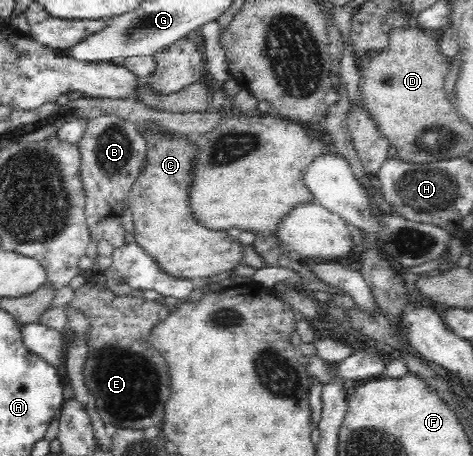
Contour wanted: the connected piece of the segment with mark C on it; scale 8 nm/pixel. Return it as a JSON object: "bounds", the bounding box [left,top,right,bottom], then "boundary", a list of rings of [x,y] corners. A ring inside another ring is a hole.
{"bounds":[127,129,244,280],"boundary":[[[138,129],[138,135],[142,137],[146,144],[146,155],[144,158],[144,165],[138,174],[135,184],[133,184],[132,189],[130,190],[129,196],[127,197],[127,204],[129,212],[133,215],[133,221],[135,223],[135,232],[134,236],[137,240],[137,245],[140,248],[143,248],[144,252],[147,252],[147,255],[151,256],[156,263],[160,265],[160,268],[165,271],[168,275],[173,276],[174,278],[185,278],[191,280],[194,278],[207,278],[207,276],[213,276],[213,274],[219,274],[219,272],[225,272],[227,270],[233,270],[236,266],[244,264],[243,252],[241,252],[241,243],[238,239],[232,238],[224,230],[210,230],[206,228],[203,224],[200,224],[199,221],[195,219],[195,216],[192,214],[191,203],[188,202],[189,192],[187,190],[191,188],[192,180],[192,169],[195,168],[195,156],[196,156],[196,146],[193,141],[191,141],[190,135],[183,133],[169,133],[165,129],[155,130],[155,129]]]}

